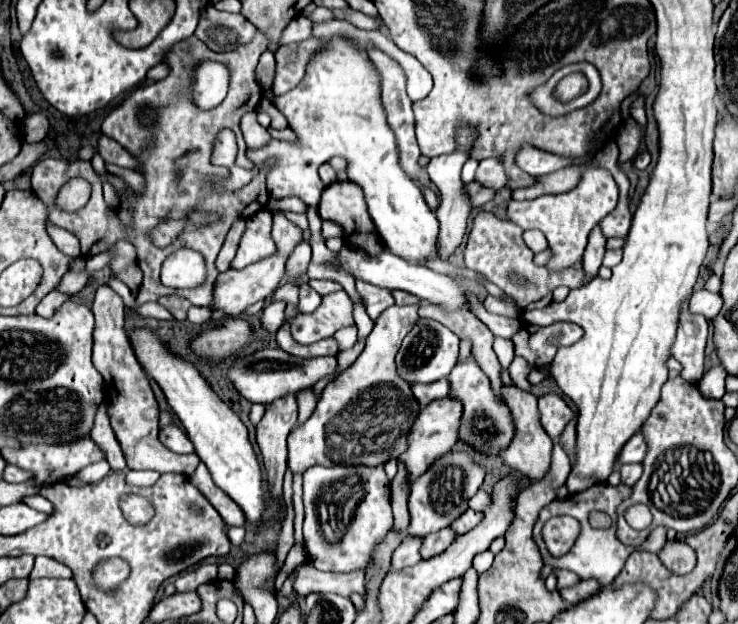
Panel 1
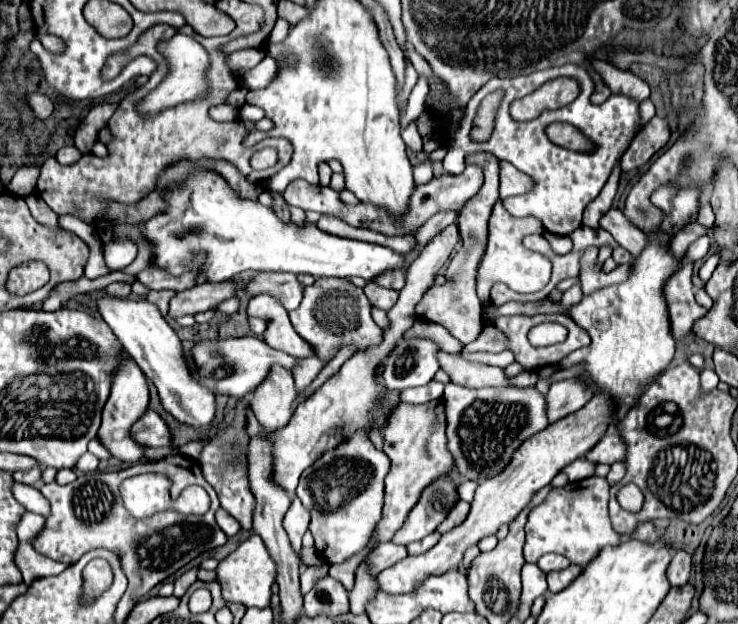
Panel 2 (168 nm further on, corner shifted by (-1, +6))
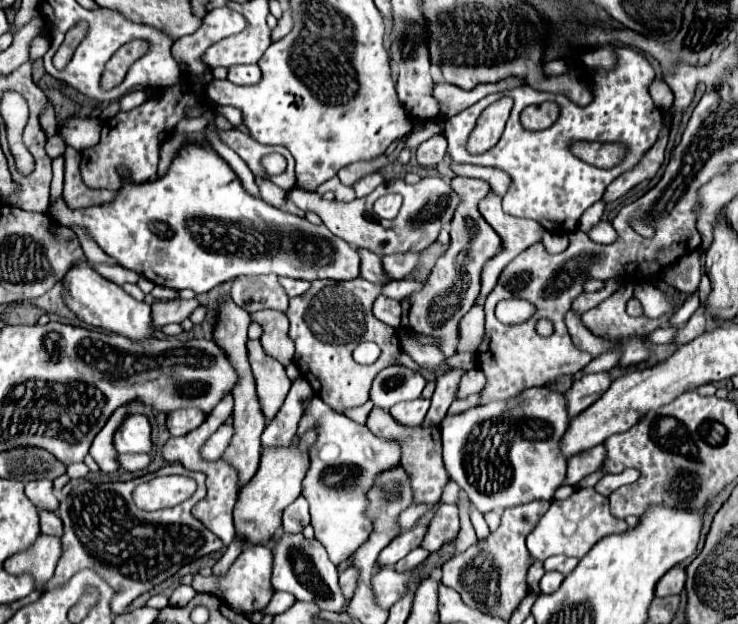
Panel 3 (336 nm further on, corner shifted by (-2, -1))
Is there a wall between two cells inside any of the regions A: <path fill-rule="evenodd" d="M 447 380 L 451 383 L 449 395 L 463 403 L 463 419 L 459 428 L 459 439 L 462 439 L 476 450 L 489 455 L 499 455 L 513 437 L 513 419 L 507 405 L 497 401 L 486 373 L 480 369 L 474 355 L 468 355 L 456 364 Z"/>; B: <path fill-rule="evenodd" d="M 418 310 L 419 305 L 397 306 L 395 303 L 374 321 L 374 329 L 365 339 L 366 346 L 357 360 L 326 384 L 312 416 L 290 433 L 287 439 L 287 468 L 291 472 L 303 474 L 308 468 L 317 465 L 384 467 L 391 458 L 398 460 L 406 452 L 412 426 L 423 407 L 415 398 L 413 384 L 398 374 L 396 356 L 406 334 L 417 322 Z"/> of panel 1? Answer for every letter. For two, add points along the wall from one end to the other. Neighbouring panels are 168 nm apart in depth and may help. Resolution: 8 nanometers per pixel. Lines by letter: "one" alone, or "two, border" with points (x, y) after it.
A: one
B: one

